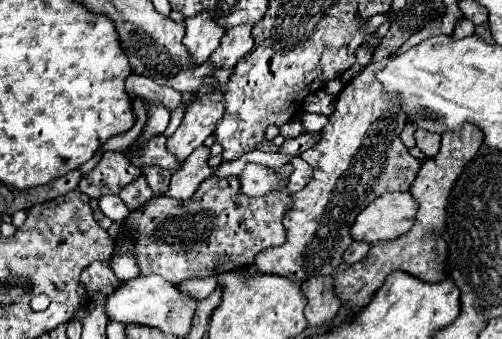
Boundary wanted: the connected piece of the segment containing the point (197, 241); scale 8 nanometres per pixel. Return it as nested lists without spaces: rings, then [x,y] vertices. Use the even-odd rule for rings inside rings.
[[[236,176],[206,178],[190,200],[176,200],[168,196],[154,196],[142,210],[132,210],[124,220],[128,232],[136,232],[136,246],[132,248],[122,234],[116,242],[114,256],[132,254],[138,262],[140,276],[158,274],[168,282],[182,282],[186,278],[208,278],[222,272],[248,268],[256,256],[286,240],[282,226],[284,212],[290,206],[290,194],[278,190],[260,198],[248,198],[240,192]]]

